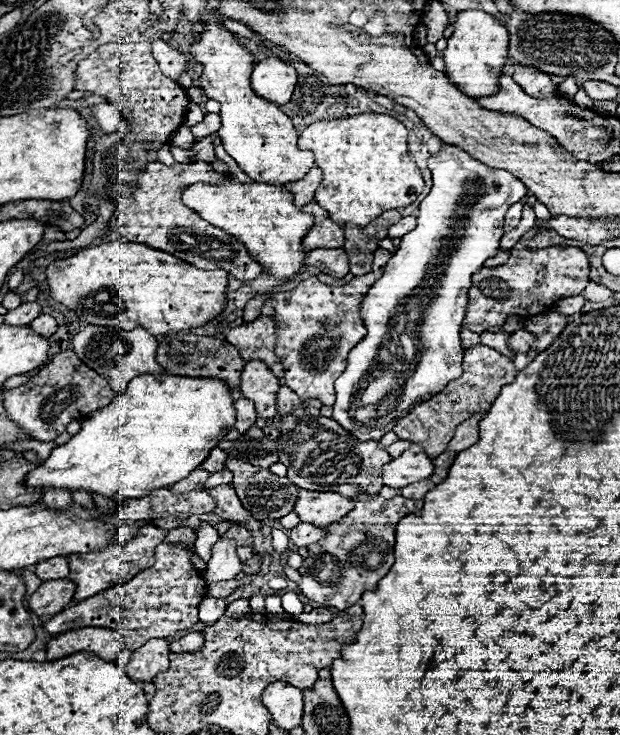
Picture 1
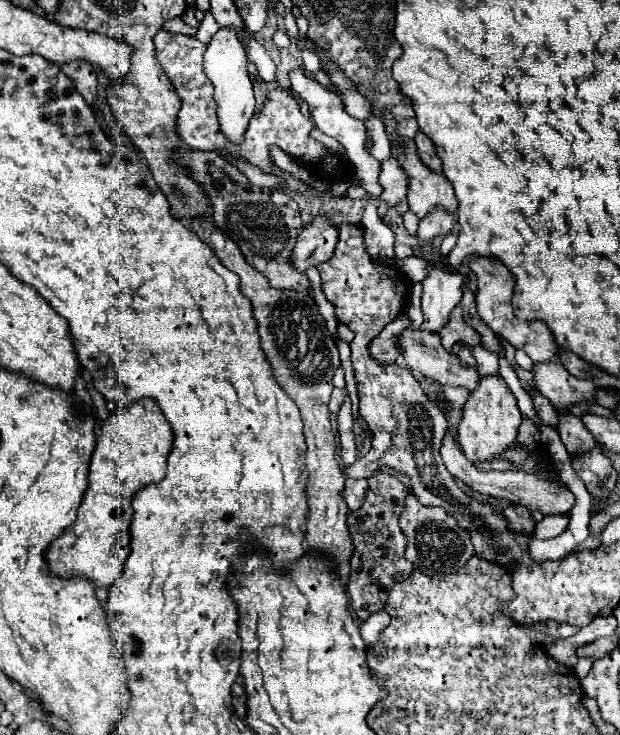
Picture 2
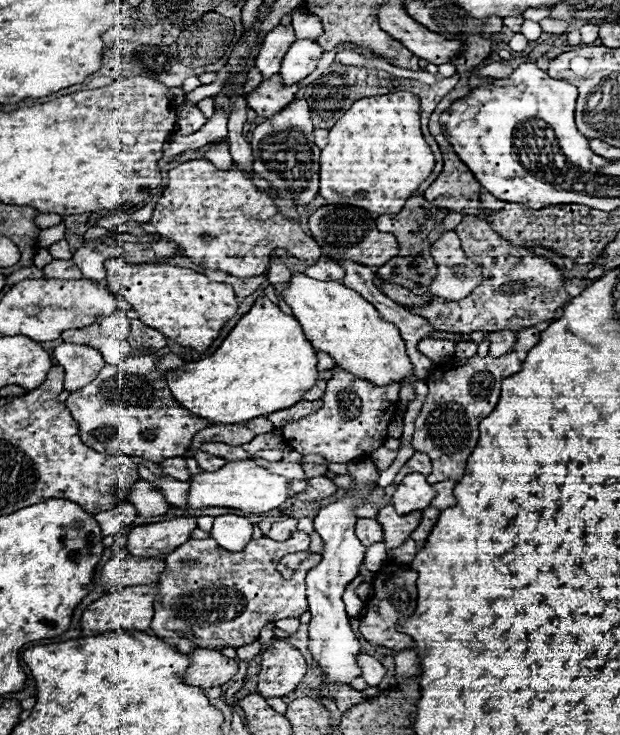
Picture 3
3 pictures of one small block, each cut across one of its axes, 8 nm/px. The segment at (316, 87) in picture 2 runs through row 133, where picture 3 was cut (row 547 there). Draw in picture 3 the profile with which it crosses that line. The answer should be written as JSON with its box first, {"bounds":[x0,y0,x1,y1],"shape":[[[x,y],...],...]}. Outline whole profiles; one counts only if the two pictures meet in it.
{"bounds":[306,460,380,684],"shape":[[[362,460],[362,462],[348,462],[348,476],[352,476],[354,488],[350,488],[350,494],[322,506],[318,510],[318,516],[314,518],[314,528],[324,540],[324,550],[322,550],[322,560],[316,564],[308,574],[306,574],[306,596],[308,596],[308,610],[312,612],[312,620],[308,624],[310,632],[310,652],[322,670],[320,682],[338,682],[338,684],[350,684],[356,676],[360,676],[360,668],[356,666],[354,656],[360,654],[360,642],[354,636],[350,628],[350,618],[346,614],[342,594],[346,586],[358,576],[358,568],[364,560],[366,546],[360,544],[360,540],[354,534],[354,526],[358,516],[354,514],[354,508],[358,504],[366,504],[368,496],[376,490],[378,486],[378,476],[380,470],[374,466],[372,460]]]}

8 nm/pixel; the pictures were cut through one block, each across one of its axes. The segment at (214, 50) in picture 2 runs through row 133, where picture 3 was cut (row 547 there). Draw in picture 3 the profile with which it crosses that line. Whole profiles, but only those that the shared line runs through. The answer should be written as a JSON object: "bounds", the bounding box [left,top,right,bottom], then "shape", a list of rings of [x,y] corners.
{"bounds":[210,516,252,552],"shape":[[[216,516],[210,536],[228,552],[242,552],[252,540],[252,522],[244,516]]]}

